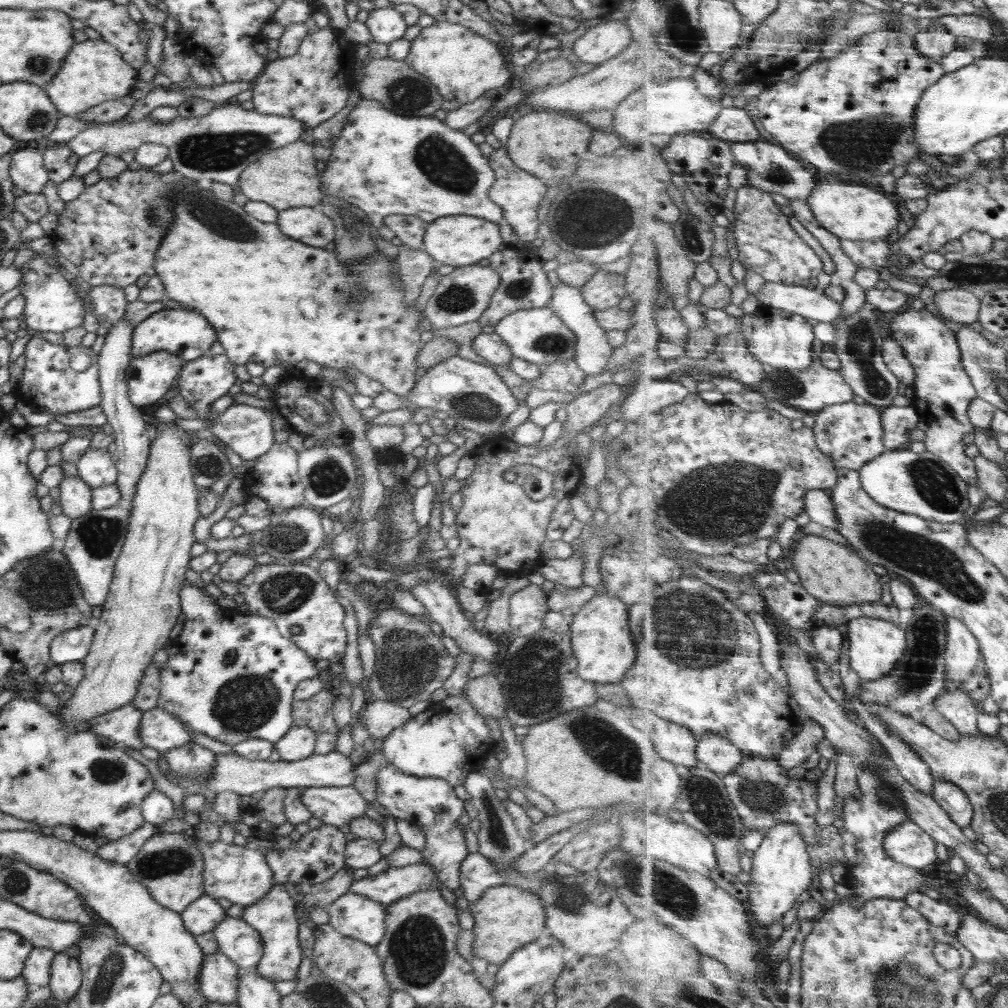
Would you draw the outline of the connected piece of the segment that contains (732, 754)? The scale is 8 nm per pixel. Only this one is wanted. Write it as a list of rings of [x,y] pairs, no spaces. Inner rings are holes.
[[[720,733],[704,735],[697,748],[699,766],[725,776],[746,760],[745,752]]]

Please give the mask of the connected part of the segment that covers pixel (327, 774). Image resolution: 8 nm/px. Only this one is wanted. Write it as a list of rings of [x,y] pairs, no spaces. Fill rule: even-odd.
[[[334,750],[328,754],[311,754],[308,758],[288,762],[279,759],[275,762],[253,761],[238,753],[217,754],[216,766],[207,780],[207,787],[212,792],[232,791],[242,795],[261,795],[269,788],[308,788],[308,787],[343,787],[353,786],[355,766],[344,754]]]

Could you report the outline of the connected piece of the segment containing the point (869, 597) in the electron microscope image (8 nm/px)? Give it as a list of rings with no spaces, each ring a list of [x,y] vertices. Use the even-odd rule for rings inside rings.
[[[806,535],[795,545],[797,549],[792,552],[793,564],[808,593],[836,606],[862,606],[882,600],[884,588],[880,574],[876,574],[873,564],[860,557],[851,547],[817,535]]]

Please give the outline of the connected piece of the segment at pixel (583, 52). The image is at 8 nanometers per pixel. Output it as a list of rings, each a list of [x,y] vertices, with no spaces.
[[[624,17],[618,21],[599,21],[598,25],[590,26],[586,33],[574,42],[572,58],[577,63],[597,66],[620,54],[632,40],[634,36]]]

